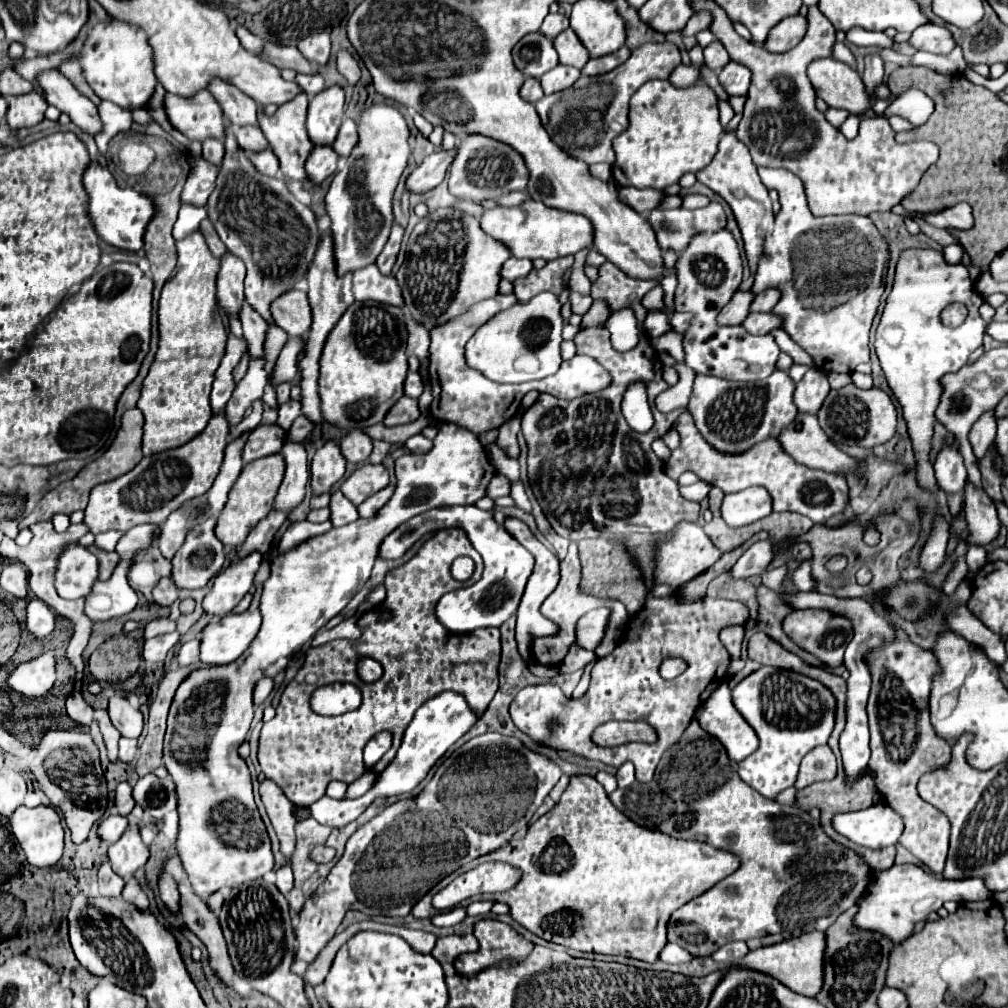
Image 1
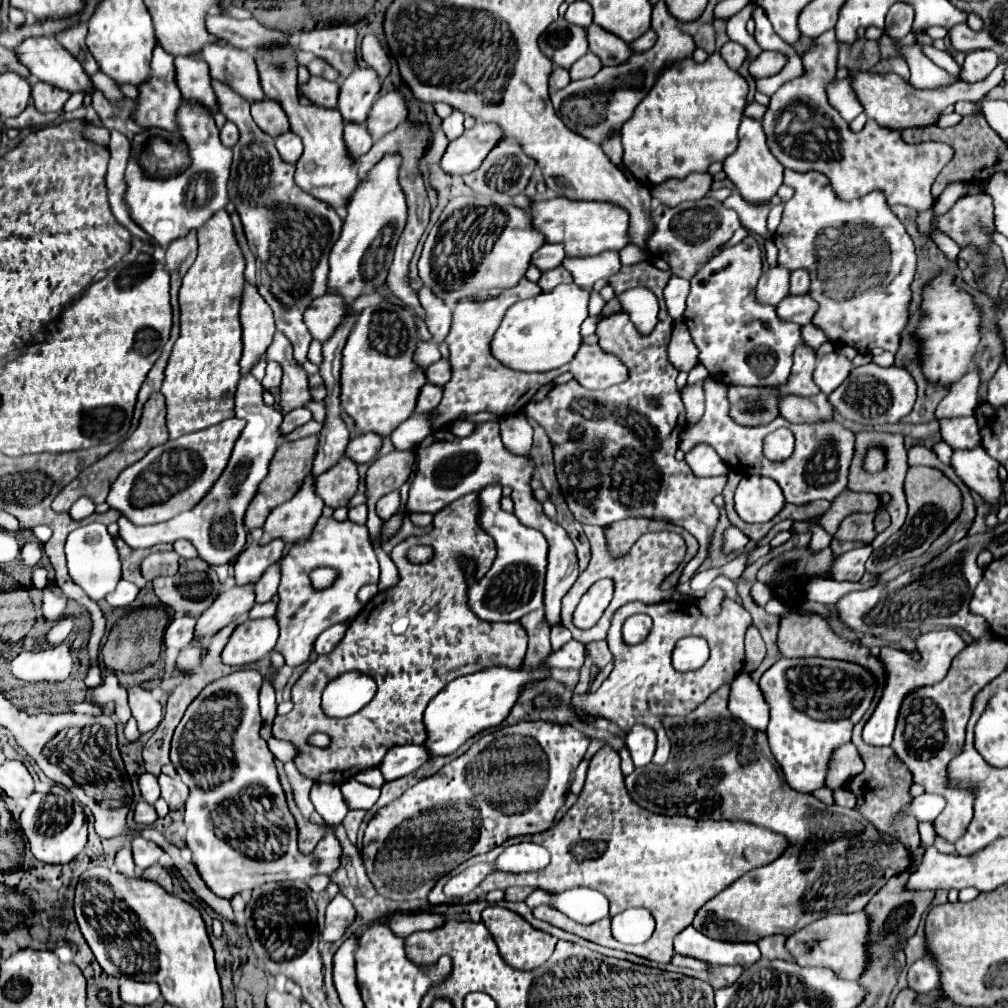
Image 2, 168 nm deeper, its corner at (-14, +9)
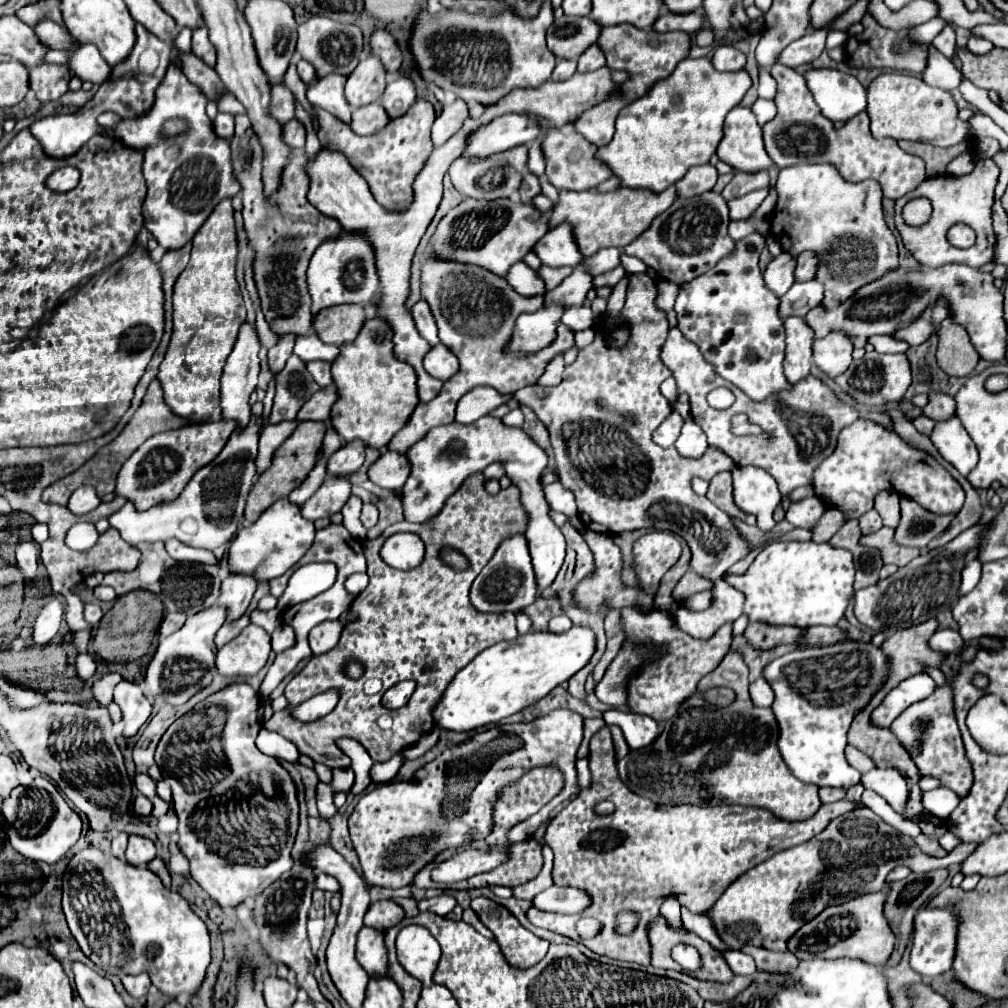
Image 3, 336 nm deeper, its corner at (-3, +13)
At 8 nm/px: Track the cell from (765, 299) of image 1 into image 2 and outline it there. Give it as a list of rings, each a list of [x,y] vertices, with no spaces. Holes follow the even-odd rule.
[[[794,270],[790,274],[790,296],[796,294],[806,294],[810,286],[810,278],[808,278],[808,270]]]

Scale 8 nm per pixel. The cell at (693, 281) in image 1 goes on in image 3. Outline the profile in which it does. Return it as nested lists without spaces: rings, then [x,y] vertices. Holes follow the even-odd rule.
[[[751,234],[737,242],[737,250],[723,258],[709,274],[695,278],[689,284],[683,284],[679,296],[675,300],[675,312],[679,320],[679,330],[695,342],[705,354],[707,362],[713,362],[717,374],[733,382],[741,388],[749,398],[765,400],[767,396],[775,394],[777,390],[789,388],[789,382],[783,374],[783,354],[785,354],[785,330],[783,320],[779,318],[779,298],[765,286],[763,274],[759,270],[759,254],[765,248],[765,238],[759,234]]]

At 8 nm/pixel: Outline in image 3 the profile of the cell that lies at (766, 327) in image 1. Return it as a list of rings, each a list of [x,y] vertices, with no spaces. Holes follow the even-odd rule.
[[[817,280],[809,282],[795,282],[791,290],[781,296],[779,314],[781,318],[787,316],[805,316],[813,306],[819,306],[823,300],[823,286]]]

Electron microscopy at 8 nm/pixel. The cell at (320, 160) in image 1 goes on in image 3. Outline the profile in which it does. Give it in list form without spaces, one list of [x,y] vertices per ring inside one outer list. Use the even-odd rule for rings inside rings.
[[[367,104],[367,106],[353,110],[351,126],[353,126],[353,132],[357,132],[361,136],[369,136],[369,134],[375,134],[381,128],[385,128],[389,124],[389,120],[391,118],[381,104]]]

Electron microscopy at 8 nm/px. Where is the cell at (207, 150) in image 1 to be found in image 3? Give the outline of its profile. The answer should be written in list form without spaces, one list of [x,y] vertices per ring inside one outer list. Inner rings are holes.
[[[217,114],[213,126],[215,126],[217,136],[229,140],[233,136],[233,130],[235,130],[235,118],[231,114]]]

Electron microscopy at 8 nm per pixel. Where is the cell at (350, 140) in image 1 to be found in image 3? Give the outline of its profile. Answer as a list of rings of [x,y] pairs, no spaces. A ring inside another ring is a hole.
[[[401,76],[387,86],[381,104],[385,106],[385,110],[389,110],[391,118],[399,118],[409,110],[415,98],[417,98],[417,90],[413,80],[409,76]]]

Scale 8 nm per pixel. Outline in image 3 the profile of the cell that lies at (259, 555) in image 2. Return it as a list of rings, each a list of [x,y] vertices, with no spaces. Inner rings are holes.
[[[227,574],[223,578],[221,596],[217,604],[225,608],[227,620],[239,620],[247,612],[249,602],[255,594],[255,588],[257,584],[253,582],[253,578],[241,578],[237,574]]]

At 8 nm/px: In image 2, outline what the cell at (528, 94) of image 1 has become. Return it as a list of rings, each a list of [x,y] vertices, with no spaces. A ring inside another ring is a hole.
[[[554,66],[554,68],[552,68],[552,74],[550,74],[550,92],[556,92],[556,90],[568,86],[568,82],[570,82],[568,70]]]

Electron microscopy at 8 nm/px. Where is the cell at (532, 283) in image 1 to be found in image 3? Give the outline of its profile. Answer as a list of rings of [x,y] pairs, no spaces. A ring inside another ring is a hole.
[[[541,266],[539,268],[539,274],[541,274],[541,278],[545,280],[545,286],[547,286],[547,290],[553,290],[553,288],[557,288],[559,284],[561,284],[561,280],[563,278],[567,278],[569,274],[571,274],[571,268],[549,268],[549,266]]]

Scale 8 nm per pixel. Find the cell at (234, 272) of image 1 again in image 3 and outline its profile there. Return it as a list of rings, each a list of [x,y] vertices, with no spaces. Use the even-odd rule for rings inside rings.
[[[245,322],[233,352],[227,358],[227,364],[225,364],[225,370],[221,376],[221,410],[223,410],[221,414],[225,420],[235,420],[237,428],[245,428],[249,424],[249,418],[251,418],[249,396],[257,386],[257,374],[259,374],[259,356],[257,354],[259,354],[259,348],[261,346],[259,346],[255,328]]]

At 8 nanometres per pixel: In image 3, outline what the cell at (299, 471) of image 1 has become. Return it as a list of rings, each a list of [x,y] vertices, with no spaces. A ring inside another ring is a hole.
[[[287,498],[275,502],[261,514],[261,518],[249,526],[241,528],[237,536],[231,540],[229,546],[229,572],[253,576],[257,584],[271,582],[273,578],[283,576],[293,564],[297,564],[309,546],[315,540],[315,526],[313,522],[301,518],[301,508],[291,506]]]

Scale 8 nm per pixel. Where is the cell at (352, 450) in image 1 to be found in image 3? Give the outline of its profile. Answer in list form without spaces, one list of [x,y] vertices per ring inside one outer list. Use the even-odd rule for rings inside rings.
[[[361,442],[343,444],[327,462],[327,470],[333,476],[349,476],[357,472],[365,462],[365,446]]]

